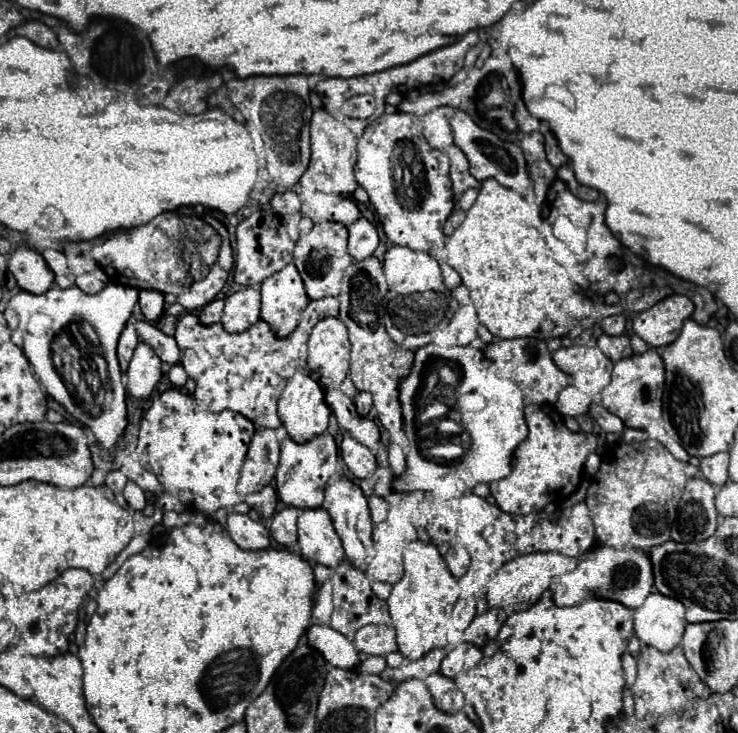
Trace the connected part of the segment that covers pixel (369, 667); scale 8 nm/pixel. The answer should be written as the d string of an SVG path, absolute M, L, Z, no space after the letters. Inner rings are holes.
M367 656L367 660L361 664L361 670L371 674L381 674L387 668L387 662L383 656Z

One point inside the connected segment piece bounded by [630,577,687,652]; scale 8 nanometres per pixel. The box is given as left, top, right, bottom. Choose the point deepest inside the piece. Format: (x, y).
(660, 622)

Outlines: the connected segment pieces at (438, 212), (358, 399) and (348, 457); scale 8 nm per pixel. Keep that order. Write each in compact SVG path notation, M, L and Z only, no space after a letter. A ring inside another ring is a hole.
M405 112L383 114L359 138L355 178L367 190L385 236L399 246L435 254L445 246L443 224L453 212L449 158L427 144L417 116Z
M357 392L357 396L355 396L355 408L357 408L357 412L359 412L359 416L369 416L369 412L371 412L371 408L373 408L373 398L371 398L371 394L367 394L367 392Z
M343 432L343 444L341 444L341 454L345 464L349 466L349 470L357 476L357 478L367 478L375 472L377 468L377 460L375 454L359 444L353 436L347 436L347 432Z

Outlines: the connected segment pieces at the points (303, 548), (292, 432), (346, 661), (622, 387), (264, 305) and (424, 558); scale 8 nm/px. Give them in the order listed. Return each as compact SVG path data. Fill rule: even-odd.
M303 510L297 522L297 544L303 560L335 568L345 560L341 538L333 530L327 510Z
M299 370L299 372L293 374L293 378L287 382L285 390L281 392L281 398L279 398L277 406L279 406L279 420L281 420L281 424L287 430L291 440L307 442L307 440L327 432L331 410L325 402L321 382L313 374L309 374L307 370Z
M309 626L309 646L317 648L325 660L337 668L355 668L359 664L359 652L355 644L329 626Z
M649 350L645 354L633 354L631 358L623 358L615 362L613 368L613 380L607 388L601 392L601 404L615 416L619 416L625 426L629 428L645 428L653 420L661 418L663 408L663 382L665 382L665 370L663 360L655 350Z
M289 264L263 280L259 292L261 320L267 320L277 336L289 336L299 324L301 308L305 308L309 302L295 264Z
M421 540L409 542L403 552L403 562L403 578L393 584L393 590L387 598L387 606L391 612L391 624L397 630L399 652L405 658L417 660L429 650L445 646L445 624L453 612L453 606L459 600L459 584L457 578L445 566L435 544L425 544Z

